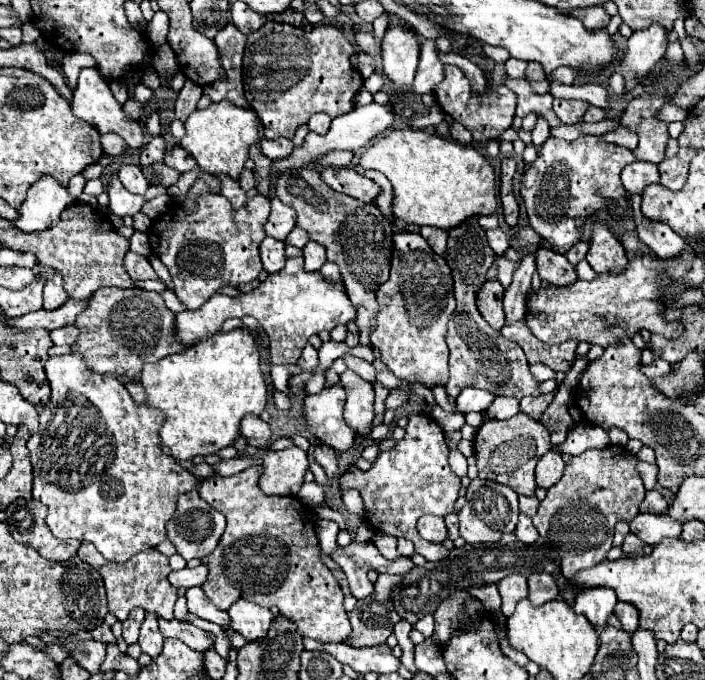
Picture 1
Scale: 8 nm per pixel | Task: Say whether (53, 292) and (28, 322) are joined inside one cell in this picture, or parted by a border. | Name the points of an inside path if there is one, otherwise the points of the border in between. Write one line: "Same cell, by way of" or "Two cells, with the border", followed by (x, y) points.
Two cells, with the border (43, 309), (56, 310), (57, 308), (59, 308), (59, 306), (65, 304), (65, 302), (70, 297)

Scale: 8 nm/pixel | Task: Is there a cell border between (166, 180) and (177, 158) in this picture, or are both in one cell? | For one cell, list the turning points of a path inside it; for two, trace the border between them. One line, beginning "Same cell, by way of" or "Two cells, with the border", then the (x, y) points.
Two cells, with the border (164, 163), (169, 168), (172, 168), (173, 170), (179, 172), (180, 175)

